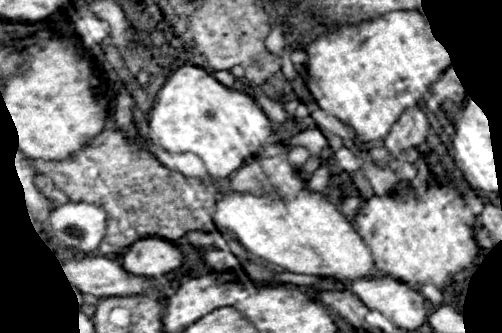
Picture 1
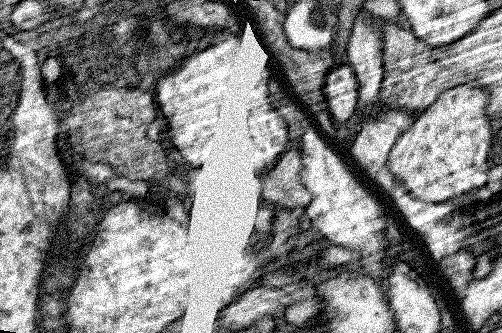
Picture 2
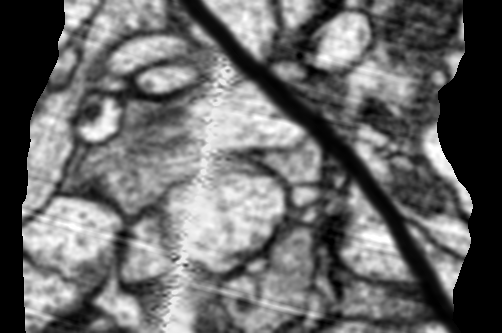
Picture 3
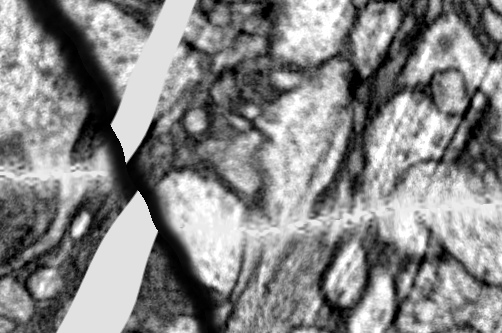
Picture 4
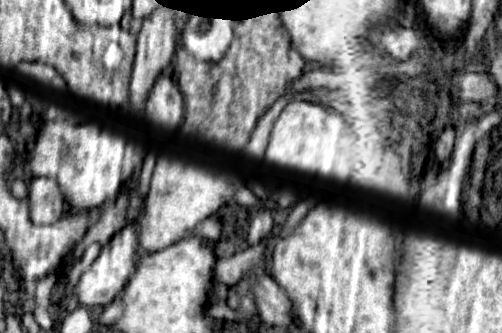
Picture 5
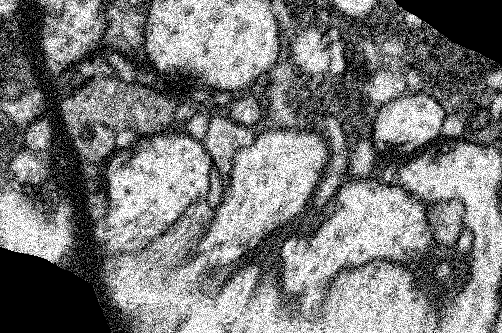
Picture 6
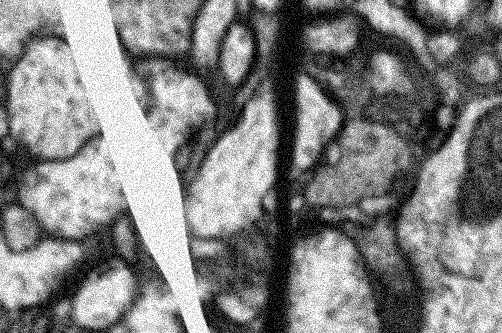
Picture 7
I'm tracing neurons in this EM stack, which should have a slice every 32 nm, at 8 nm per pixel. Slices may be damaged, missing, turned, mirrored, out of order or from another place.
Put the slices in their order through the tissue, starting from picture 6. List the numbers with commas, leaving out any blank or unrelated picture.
6, 3, 7, 2, 4, 5, 1

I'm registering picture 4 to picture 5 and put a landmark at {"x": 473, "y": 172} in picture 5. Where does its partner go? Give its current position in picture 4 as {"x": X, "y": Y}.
{"x": 45, "y": 209}

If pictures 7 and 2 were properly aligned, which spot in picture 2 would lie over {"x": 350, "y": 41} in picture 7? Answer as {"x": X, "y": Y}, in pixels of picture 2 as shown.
{"x": 171, "y": 9}

